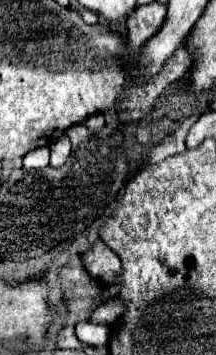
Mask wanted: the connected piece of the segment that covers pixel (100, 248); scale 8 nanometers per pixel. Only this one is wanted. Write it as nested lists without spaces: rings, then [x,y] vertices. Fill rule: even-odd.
[[[97,241],[95,247],[83,255],[83,263],[85,263],[85,269],[91,273],[91,277],[107,285],[111,285],[123,271],[119,255],[113,253],[103,241]]]

